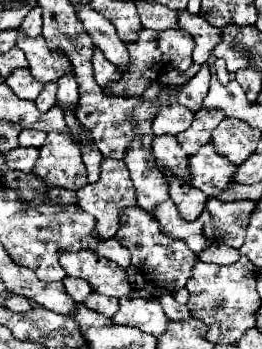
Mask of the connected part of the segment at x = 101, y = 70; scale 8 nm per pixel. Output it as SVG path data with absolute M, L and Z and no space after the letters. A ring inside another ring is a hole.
M95 46L93 50L93 70L95 70L95 82L103 88L103 82L111 80L111 78L119 78L119 70L117 66L113 66L111 62L107 62L107 58L103 56L103 52Z

